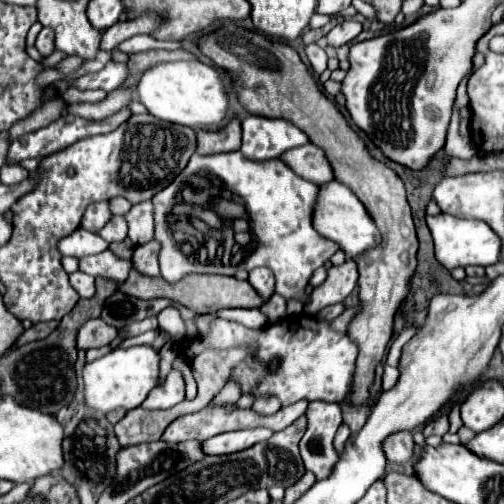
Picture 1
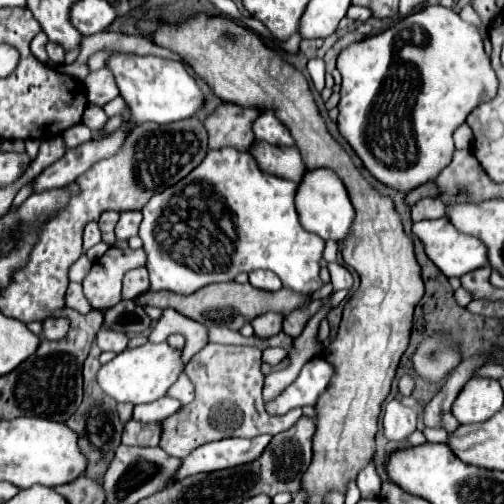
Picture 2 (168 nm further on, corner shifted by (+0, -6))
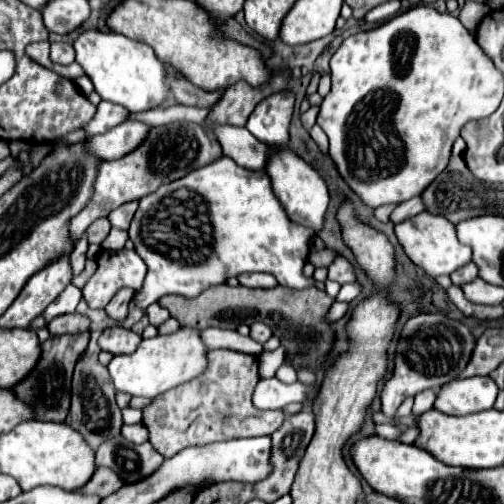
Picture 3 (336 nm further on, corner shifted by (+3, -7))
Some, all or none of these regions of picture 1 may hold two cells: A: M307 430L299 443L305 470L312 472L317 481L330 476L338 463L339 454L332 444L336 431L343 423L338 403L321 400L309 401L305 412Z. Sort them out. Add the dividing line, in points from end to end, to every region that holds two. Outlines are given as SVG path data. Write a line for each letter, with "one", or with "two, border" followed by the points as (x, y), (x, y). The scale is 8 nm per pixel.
A: one

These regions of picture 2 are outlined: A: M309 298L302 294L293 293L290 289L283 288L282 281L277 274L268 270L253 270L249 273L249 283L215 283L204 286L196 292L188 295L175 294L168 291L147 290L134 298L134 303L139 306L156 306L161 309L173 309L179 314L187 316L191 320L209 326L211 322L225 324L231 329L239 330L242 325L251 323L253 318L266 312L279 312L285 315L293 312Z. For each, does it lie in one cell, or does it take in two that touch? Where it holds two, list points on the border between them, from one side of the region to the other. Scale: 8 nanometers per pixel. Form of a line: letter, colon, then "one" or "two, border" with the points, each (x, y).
A: two, border (248, 283), (270, 292), (282, 288)

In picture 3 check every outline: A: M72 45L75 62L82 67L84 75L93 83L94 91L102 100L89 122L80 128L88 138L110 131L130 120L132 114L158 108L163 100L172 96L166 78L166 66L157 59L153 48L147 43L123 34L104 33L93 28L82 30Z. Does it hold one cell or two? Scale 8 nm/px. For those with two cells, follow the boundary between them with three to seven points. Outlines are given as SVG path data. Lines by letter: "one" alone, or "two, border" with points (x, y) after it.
A: two, border (102, 100), (105, 99), (125, 106), (132, 113)

